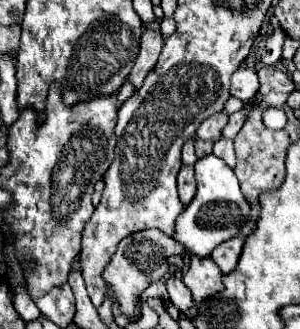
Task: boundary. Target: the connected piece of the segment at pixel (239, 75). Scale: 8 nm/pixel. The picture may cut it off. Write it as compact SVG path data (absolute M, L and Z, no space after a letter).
M239 68L231 76L231 96L249 102L257 94L257 90L259 90L259 80L253 68Z

